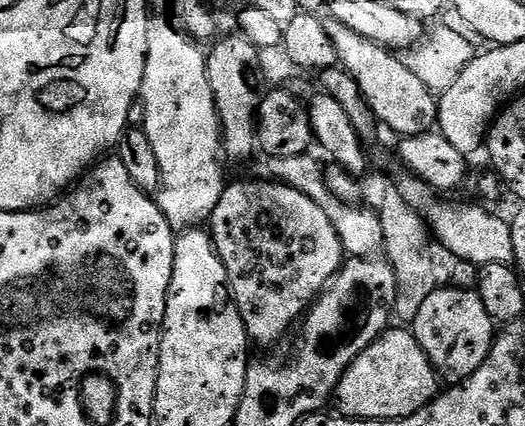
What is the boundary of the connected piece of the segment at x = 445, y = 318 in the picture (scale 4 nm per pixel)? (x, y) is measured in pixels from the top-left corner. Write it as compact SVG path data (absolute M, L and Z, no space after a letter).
M439 286L421 307L412 331L439 377L443 381L450 380L446 382L457 382L480 370L484 358L488 358L490 347L494 345L496 321L484 310L477 291Z

